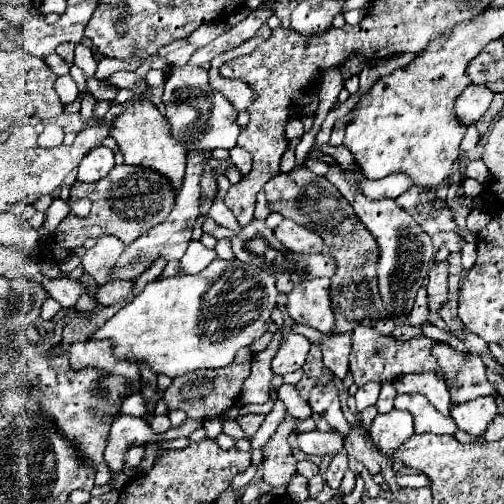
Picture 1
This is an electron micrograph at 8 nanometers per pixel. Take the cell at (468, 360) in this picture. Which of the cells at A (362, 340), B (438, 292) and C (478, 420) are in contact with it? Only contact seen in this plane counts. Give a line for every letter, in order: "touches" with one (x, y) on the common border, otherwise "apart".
A: touches (434, 358)
B: apart
C: touches (471, 399)

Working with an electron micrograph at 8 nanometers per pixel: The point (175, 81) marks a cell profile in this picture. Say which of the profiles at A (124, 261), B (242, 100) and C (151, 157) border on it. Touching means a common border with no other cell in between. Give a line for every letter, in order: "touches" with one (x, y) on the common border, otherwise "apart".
A: touches (197, 150)
B: touches (221, 93)
C: touches (173, 137)

